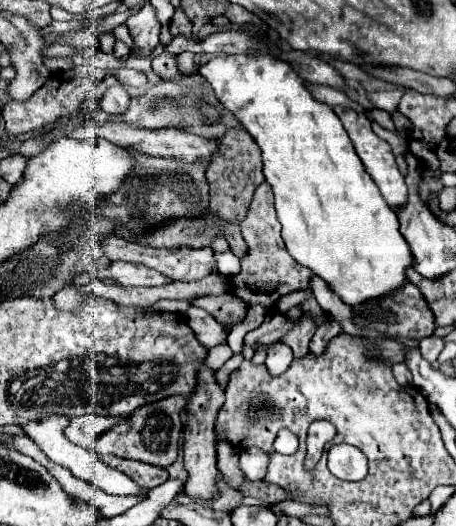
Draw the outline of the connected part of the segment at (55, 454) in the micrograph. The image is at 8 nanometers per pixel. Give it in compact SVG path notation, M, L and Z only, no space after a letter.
M48 415L40 421L28 421L24 425L20 425L24 429L24 433L40 447L40 451L54 463L66 467L76 479L82 479L86 483L92 483L96 487L100 487L104 493L110 493L110 495L134 495L134 497L142 497L146 499L148 497L148 489L140 487L138 483L134 483L130 477L126 477L124 473L104 465L100 461L100 457L96 455L96 451L88 451L84 447L78 447L74 443L68 441L68 437L64 435L64 429L70 425L70 417L66 415Z

